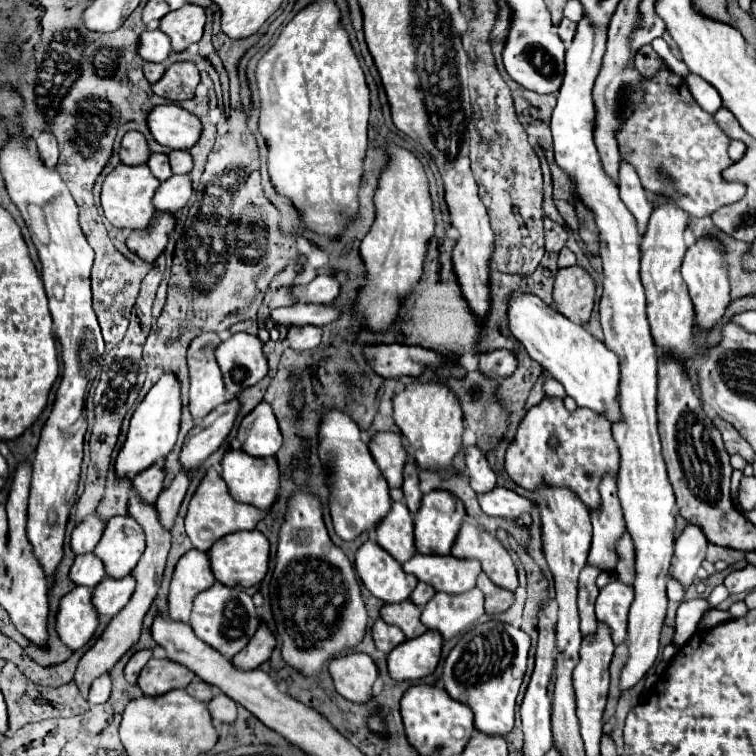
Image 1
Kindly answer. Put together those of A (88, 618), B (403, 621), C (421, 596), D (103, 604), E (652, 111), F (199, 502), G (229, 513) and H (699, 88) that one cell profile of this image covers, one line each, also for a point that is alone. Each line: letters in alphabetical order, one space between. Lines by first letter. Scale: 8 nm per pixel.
A
B
C
D
E
F G
H

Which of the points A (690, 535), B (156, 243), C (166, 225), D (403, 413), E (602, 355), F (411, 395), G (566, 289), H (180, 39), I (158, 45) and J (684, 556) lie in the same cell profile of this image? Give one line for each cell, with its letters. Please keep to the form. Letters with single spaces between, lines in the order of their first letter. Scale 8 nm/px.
A J
B C
D F
E
G
H
I

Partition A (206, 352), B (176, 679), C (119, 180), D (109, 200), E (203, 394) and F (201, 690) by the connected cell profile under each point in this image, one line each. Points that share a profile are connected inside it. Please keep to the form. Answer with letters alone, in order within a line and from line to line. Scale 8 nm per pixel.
A E
B
C D
F

